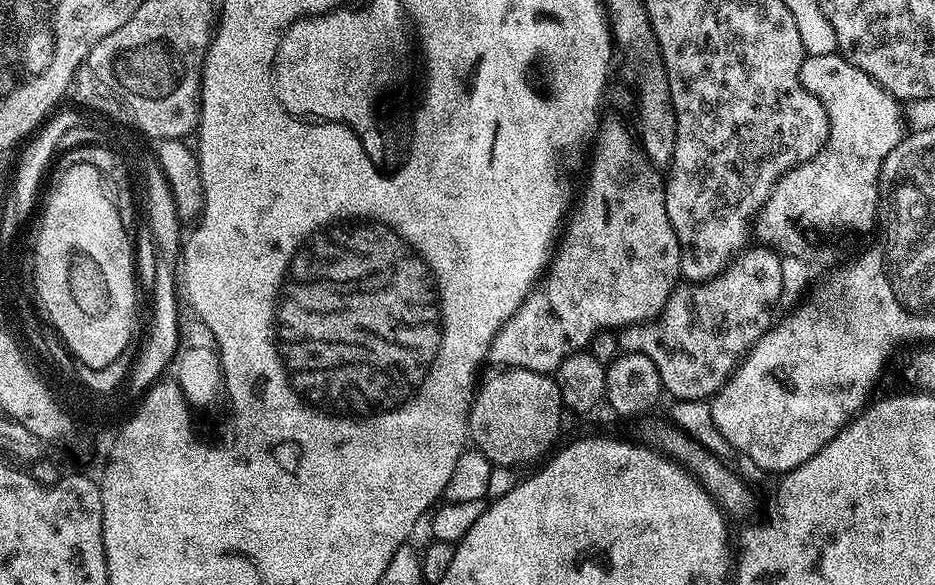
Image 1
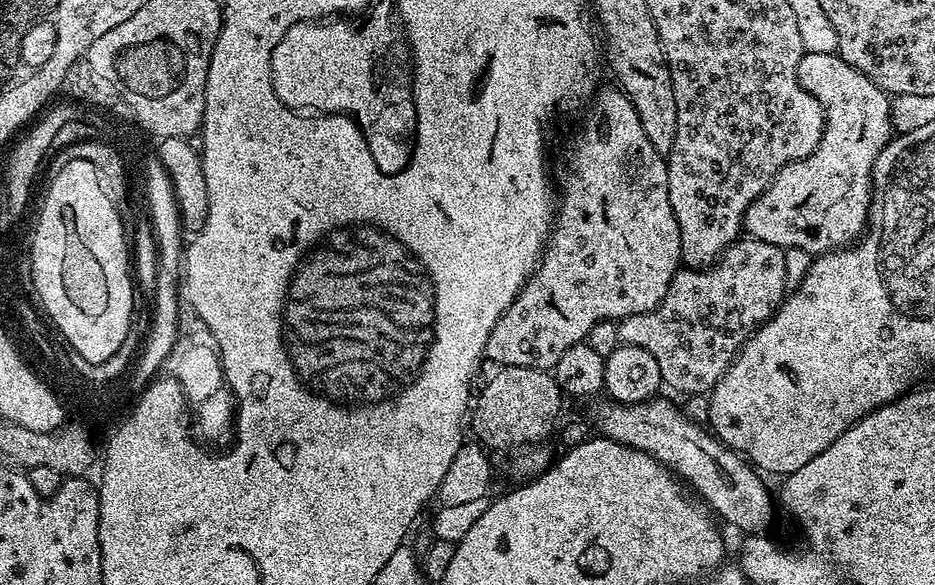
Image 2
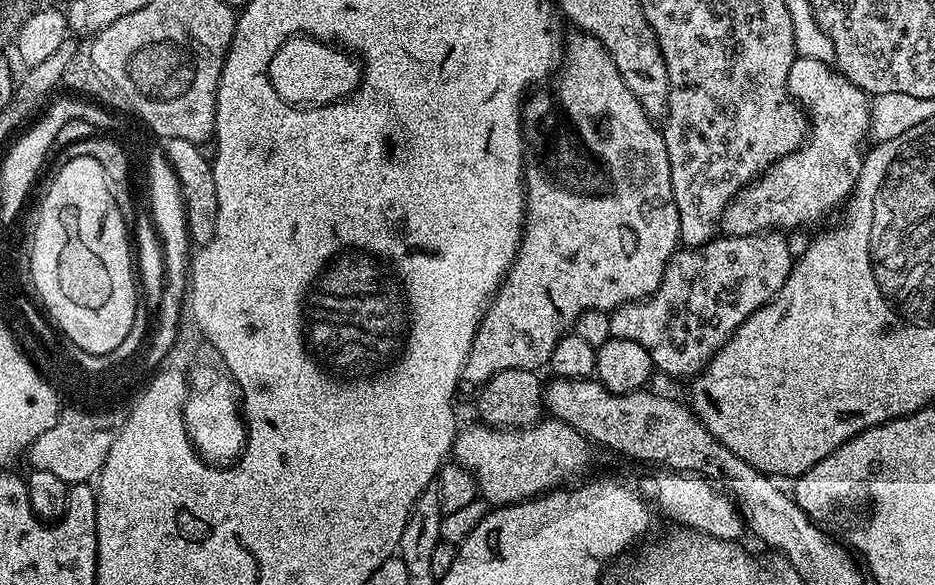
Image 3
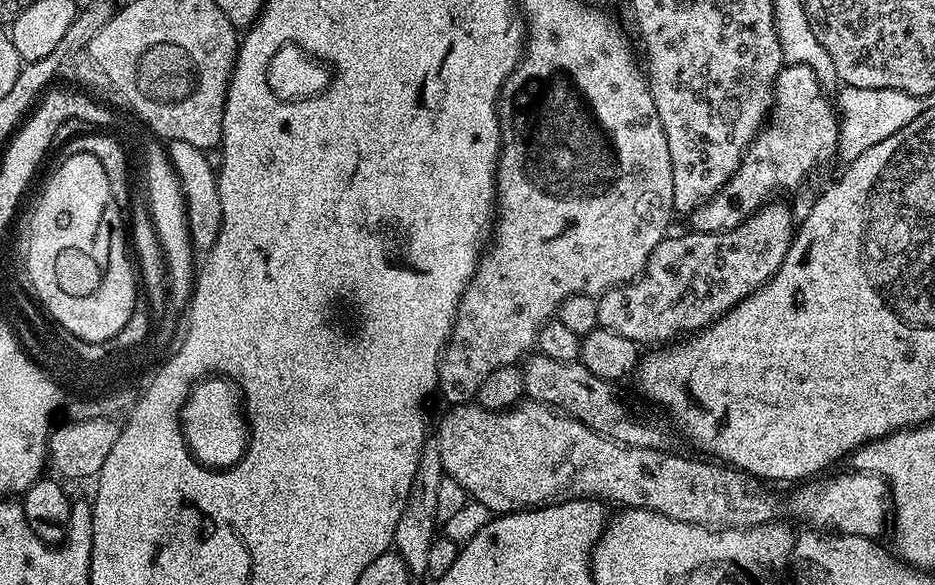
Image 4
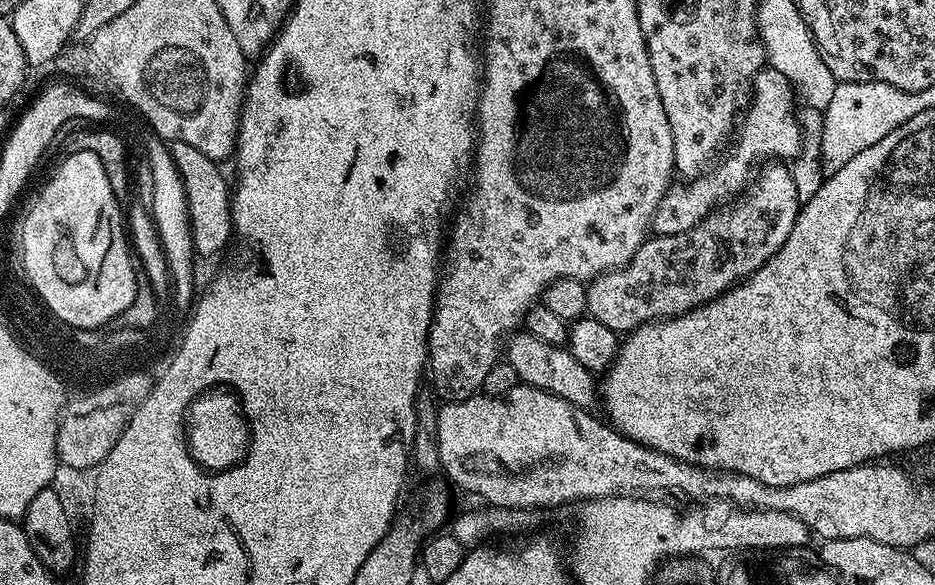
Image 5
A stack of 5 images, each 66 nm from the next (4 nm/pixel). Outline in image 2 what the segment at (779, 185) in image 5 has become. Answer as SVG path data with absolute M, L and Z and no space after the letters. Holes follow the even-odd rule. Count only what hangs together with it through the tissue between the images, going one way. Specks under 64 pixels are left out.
M751 238L737 239L724 255L708 268L681 267L674 274L666 290L666 298L654 310L628 316L617 323L617 338L621 345L638 346L654 354L658 362L661 381L676 392L685 392L688 396L700 396L711 393L722 374L732 365L732 360L747 342L749 336L774 315L785 295L784 283L788 280L788 264L784 261L785 249L770 242Z

